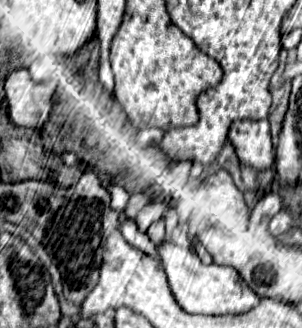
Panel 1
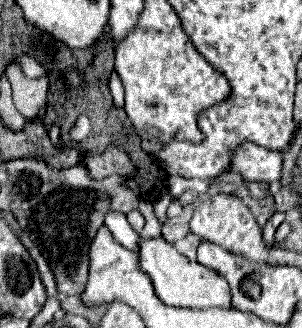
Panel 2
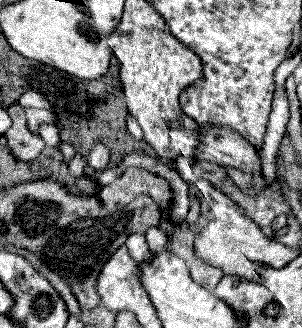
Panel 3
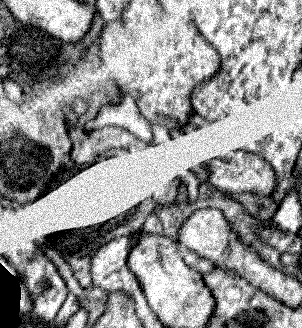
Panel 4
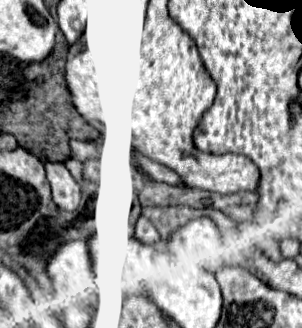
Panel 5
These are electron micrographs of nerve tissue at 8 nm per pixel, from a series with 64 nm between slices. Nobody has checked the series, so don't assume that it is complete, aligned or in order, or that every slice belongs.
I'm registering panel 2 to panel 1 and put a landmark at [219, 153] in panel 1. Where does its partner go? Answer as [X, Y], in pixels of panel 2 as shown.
[230, 176]

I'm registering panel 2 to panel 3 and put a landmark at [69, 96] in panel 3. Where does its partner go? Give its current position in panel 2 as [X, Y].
[55, 60]

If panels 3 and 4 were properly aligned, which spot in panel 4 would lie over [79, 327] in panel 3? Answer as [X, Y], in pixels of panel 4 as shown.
[75, 312]

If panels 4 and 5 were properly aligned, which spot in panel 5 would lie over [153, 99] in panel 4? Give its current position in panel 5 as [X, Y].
[155, 144]

